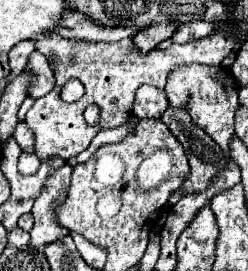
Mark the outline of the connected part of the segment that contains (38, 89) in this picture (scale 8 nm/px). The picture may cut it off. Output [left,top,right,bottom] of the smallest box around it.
[28,52,54,100]

